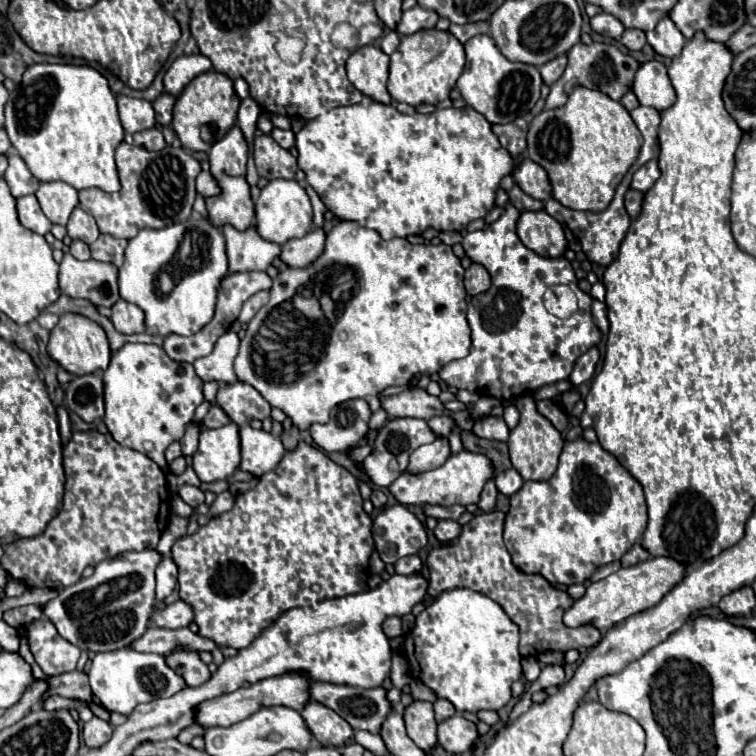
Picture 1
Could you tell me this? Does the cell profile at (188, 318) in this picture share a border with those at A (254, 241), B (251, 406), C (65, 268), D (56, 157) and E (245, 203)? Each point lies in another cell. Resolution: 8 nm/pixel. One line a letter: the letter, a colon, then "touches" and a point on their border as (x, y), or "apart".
A: touches (225, 250)
B: apart
C: touches (117, 284)
D: apart
E: touches (213, 225)

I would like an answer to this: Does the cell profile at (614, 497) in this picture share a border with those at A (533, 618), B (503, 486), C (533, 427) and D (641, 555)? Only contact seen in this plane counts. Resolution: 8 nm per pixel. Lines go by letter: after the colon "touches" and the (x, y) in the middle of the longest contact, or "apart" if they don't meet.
A: touches (517, 567)
B: touches (517, 489)
C: touches (553, 473)
D: touches (629, 549)

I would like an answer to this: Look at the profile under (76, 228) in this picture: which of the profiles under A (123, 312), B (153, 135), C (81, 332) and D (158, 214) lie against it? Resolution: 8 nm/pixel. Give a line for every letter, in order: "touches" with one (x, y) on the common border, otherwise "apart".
A: apart
B: apart
C: apart
D: touches (92, 217)

